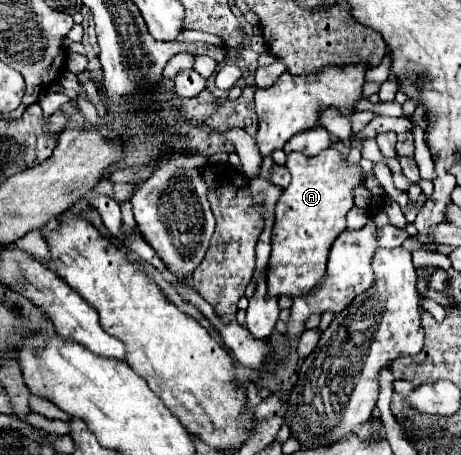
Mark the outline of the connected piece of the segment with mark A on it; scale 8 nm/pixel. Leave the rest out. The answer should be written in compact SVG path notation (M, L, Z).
M337 148L323 150L317 156L289 152L285 166L291 172L291 184L283 190L275 210L273 248L267 268L269 296L301 296L323 280L327 254L341 230L345 230L345 216L353 208L353 188L363 184L361 166L349 164Z

